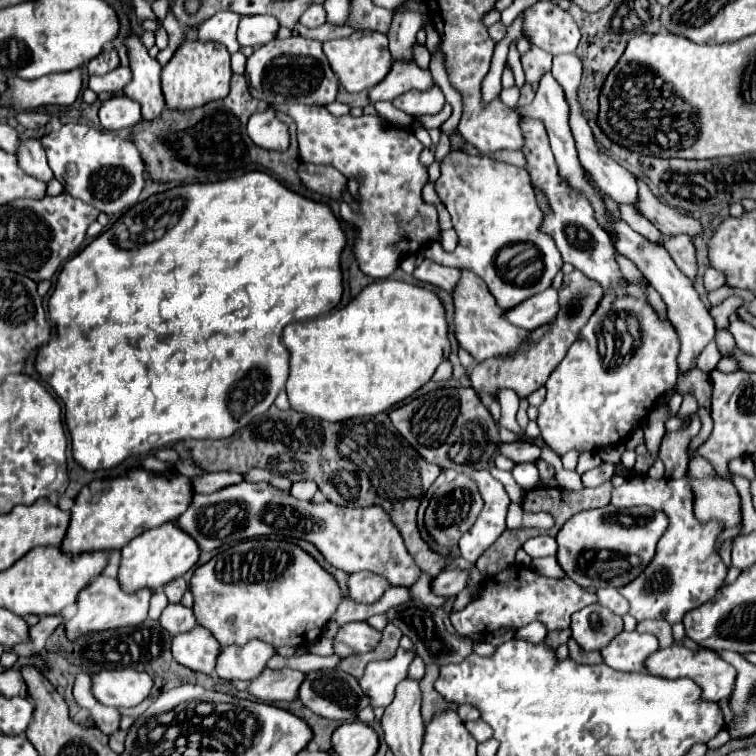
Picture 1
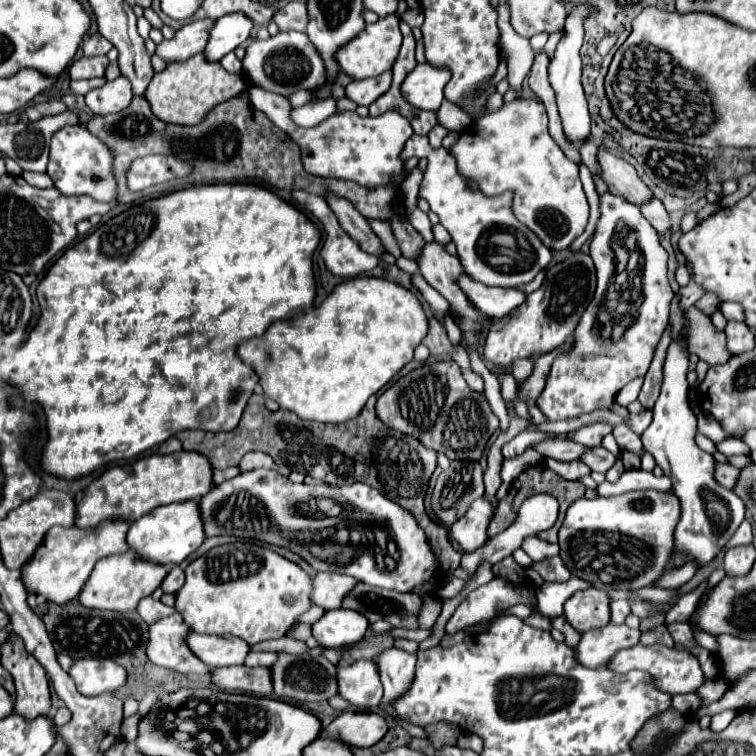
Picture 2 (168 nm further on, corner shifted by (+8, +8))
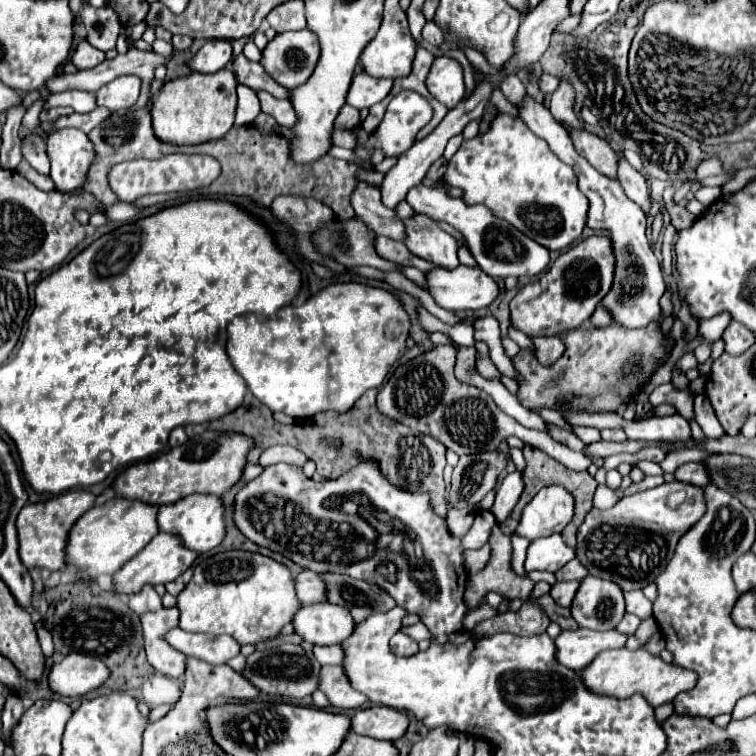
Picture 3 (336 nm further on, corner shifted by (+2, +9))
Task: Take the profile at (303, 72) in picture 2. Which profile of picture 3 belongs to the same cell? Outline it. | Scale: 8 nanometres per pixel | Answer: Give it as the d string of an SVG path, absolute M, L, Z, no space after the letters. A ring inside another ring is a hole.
M309 29L285 31L263 49L263 69L283 87L295 89L303 85L319 61L317 35Z

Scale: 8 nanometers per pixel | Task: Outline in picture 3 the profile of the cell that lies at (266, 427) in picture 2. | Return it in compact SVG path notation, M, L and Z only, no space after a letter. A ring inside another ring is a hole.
M371 389L347 413L325 411L325 413L319 413L309 419L297 419L291 425L281 425L273 419L269 407L261 405L251 393L247 393L243 405L237 411L233 411L233 415L231 415L231 431L241 433L253 441L253 447L247 455L247 465L251 465L251 463L255 465L259 455L271 445L291 445L291 447L303 451L307 455L307 459L317 465L317 473L323 475L325 479L337 479L343 473L347 473L353 465L373 459L373 461L377 461L381 473L389 479L389 483L393 483L405 491L429 493L431 509L439 517L445 517L447 515L445 483L443 483L445 447L439 441L435 441L419 431L411 431L409 427L405 427L381 413L379 413L379 427L377 427L377 421L371 423L377 415L375 397L377 397L377 389Z

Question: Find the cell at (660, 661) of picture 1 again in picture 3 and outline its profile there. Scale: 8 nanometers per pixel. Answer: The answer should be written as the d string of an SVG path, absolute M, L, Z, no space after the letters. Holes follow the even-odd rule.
M613 649L613 651L603 651L599 657L589 665L589 669L581 671L581 677L589 689L595 693L605 693L611 697L631 697L633 693L641 693L653 707L659 707L667 701L673 701L677 693L693 689L697 683L697 673L691 669L681 669L679 665L665 663L659 655L651 655L647 649Z

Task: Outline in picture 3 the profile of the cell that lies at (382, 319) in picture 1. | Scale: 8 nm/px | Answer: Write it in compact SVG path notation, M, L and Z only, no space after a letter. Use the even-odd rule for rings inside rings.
M355 281L333 283L305 303L285 307L277 317L269 317L269 321L251 321L251 317L233 319L229 325L227 355L247 381L251 393L271 411L283 411L291 417L313 417L321 411L347 413L365 391L381 387L393 363L407 353L405 341L409 329L411 317L395 293Z

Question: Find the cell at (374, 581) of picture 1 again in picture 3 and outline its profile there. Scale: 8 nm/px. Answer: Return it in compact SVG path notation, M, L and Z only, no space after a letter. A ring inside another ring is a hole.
M305 569L295 577L295 587L297 587L297 597L303 605L325 601L325 585L321 585L321 573Z

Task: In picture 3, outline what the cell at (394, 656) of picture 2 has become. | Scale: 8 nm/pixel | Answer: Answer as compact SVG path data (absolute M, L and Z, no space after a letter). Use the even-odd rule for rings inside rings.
M397 631L393 637L391 637L391 651L399 657L411 657L411 655L417 655L417 641L413 641L411 637L403 635L401 631Z

